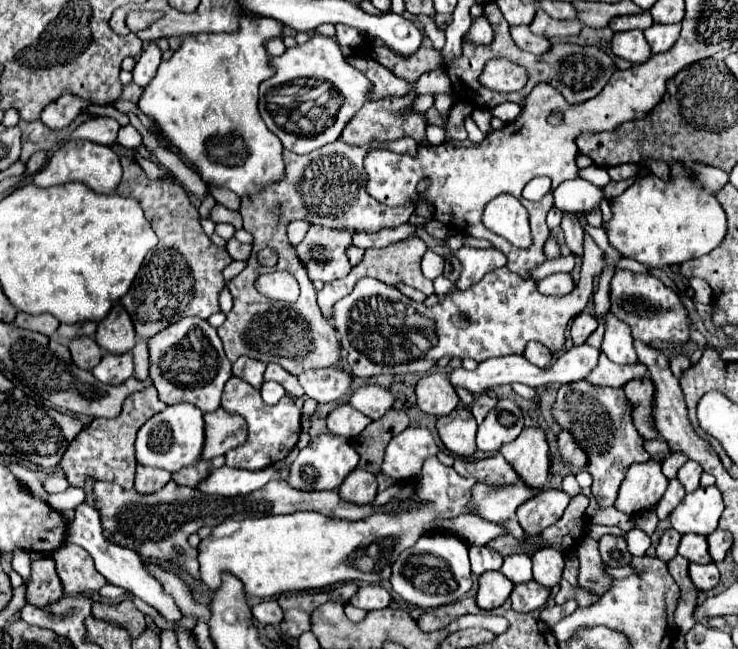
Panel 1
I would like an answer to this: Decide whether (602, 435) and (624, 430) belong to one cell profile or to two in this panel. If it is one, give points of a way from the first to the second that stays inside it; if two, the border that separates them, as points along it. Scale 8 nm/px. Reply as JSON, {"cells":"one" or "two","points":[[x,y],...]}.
{"cells":"one","points":[[613,430]]}

